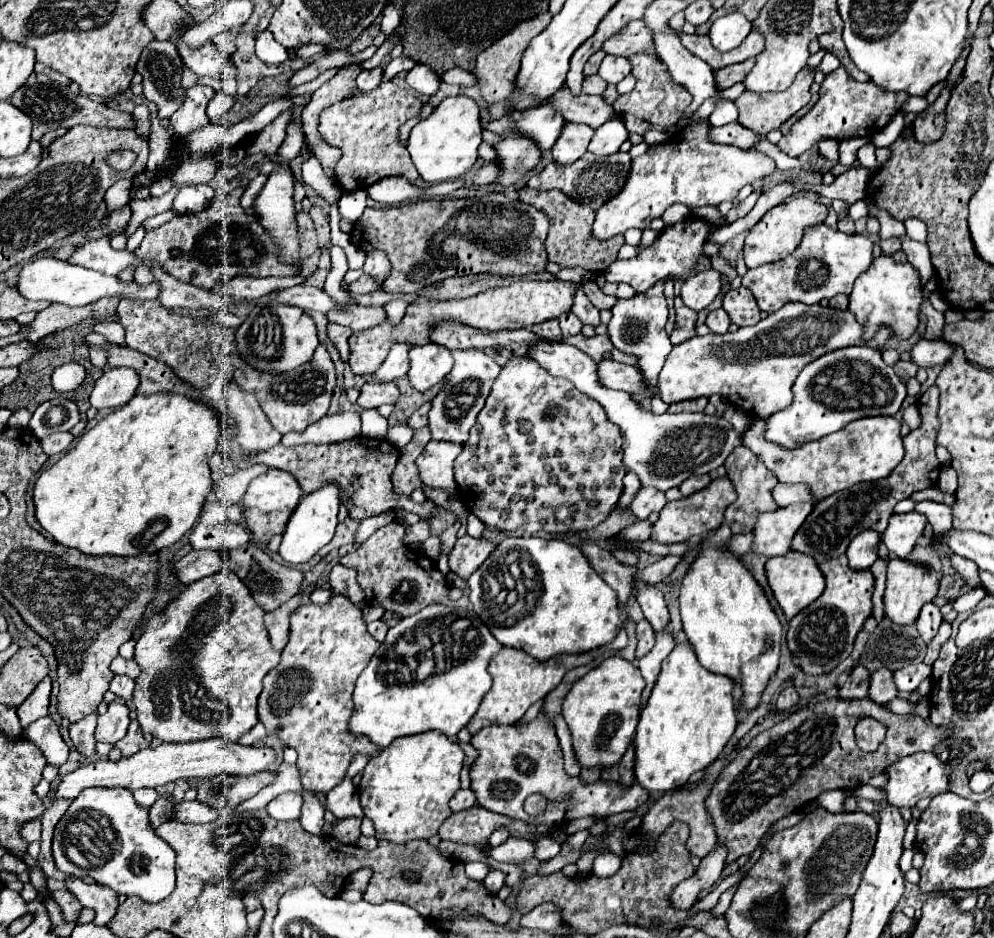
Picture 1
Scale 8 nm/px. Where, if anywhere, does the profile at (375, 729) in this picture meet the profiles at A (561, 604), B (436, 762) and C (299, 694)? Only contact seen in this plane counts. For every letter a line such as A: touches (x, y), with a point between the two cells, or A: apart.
A: touches (486, 625)
B: touches (418, 733)
C: touches (353, 705)

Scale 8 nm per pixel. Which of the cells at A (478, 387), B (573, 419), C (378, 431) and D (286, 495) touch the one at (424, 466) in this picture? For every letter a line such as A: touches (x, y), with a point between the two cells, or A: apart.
A: touches (448, 440)
B: touches (453, 472)
C: apart
D: apart

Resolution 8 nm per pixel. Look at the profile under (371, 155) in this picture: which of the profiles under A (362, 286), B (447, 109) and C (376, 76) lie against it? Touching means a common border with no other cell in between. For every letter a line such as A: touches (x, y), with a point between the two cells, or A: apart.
A: apart
B: touches (412, 160)
C: touches (373, 90)

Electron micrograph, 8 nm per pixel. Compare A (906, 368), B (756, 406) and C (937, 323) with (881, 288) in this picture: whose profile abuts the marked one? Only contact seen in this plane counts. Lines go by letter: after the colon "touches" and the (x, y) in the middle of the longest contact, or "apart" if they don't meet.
A: apart
B: touches (858, 323)
C: touches (921, 305)

